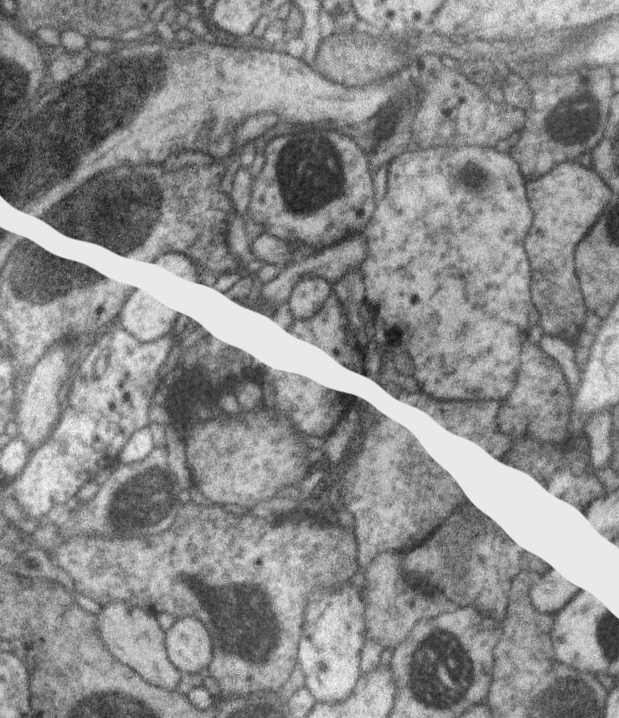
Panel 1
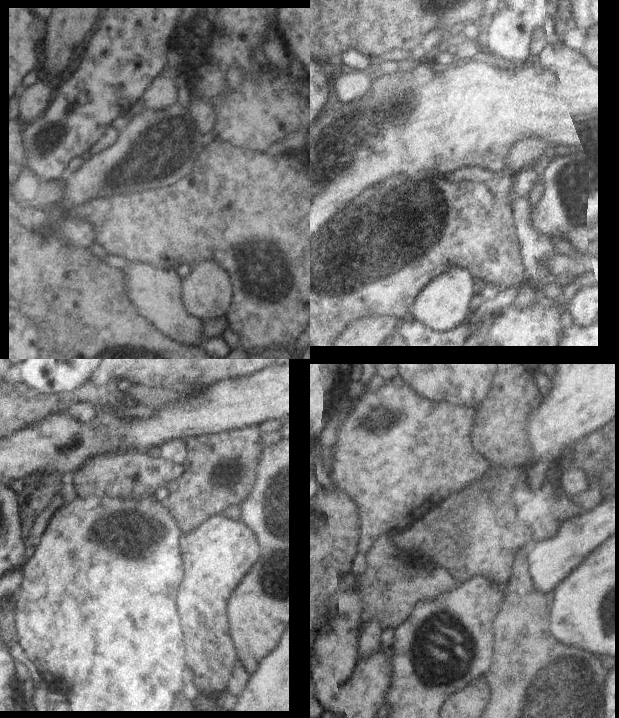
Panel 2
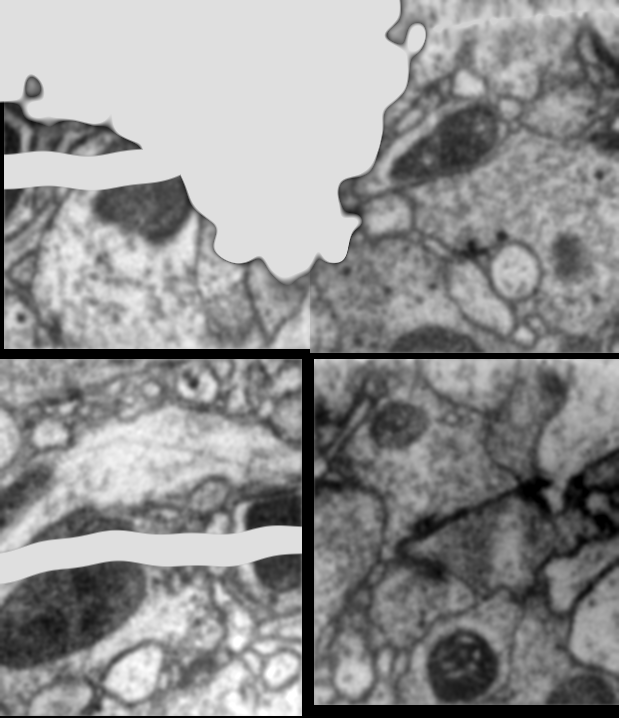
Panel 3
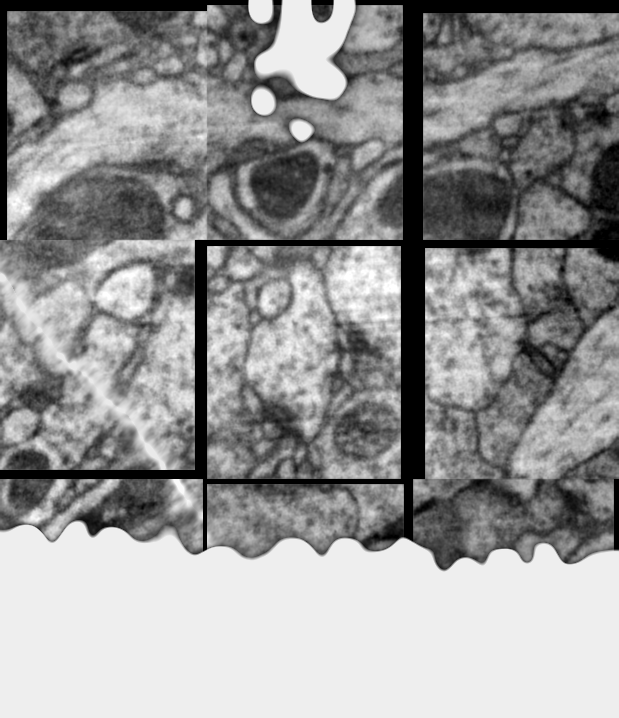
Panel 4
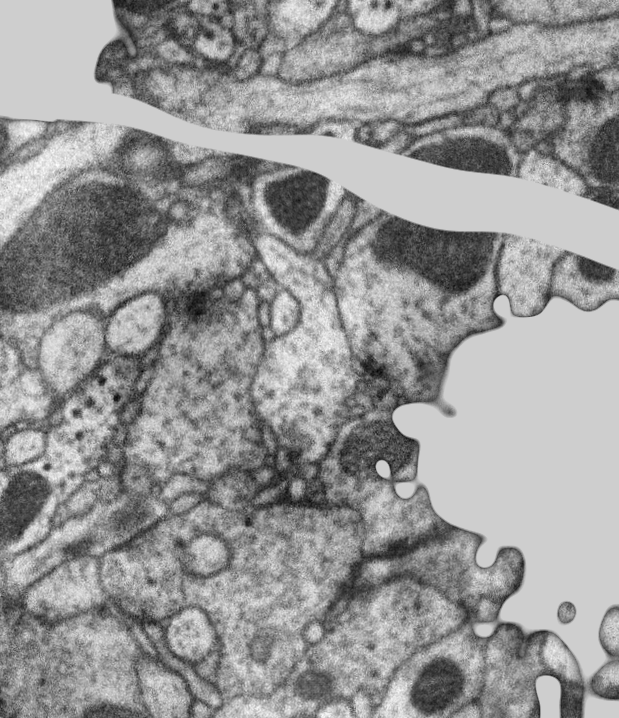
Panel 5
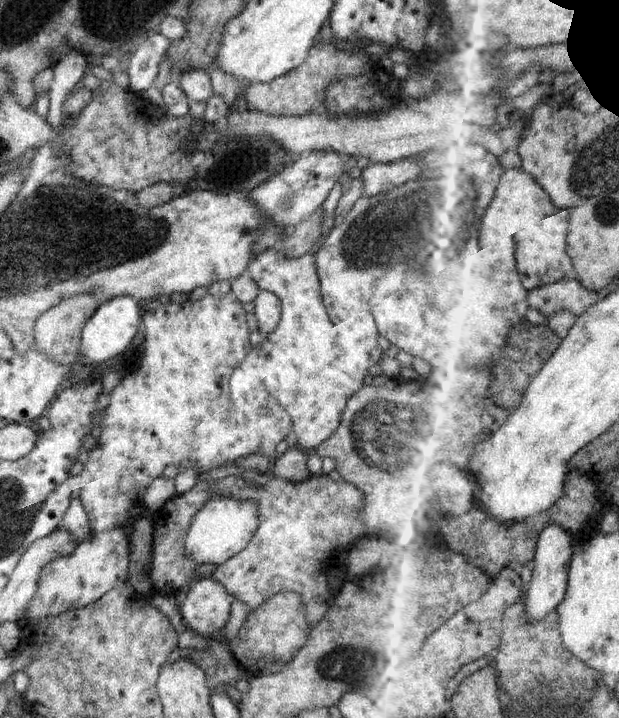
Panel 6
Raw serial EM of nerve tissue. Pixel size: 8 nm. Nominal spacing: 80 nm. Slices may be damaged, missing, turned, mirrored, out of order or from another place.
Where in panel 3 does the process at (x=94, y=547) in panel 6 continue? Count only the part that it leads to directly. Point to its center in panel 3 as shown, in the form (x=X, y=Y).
(x=391, y=215)

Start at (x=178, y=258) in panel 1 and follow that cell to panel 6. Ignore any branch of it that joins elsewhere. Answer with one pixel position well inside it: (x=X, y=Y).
(x=113, y=327)

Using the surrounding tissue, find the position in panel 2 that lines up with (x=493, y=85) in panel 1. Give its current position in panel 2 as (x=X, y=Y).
(x=150, y=437)

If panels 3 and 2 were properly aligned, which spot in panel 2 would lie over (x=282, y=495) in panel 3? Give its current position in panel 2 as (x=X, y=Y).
(x=586, y=124)

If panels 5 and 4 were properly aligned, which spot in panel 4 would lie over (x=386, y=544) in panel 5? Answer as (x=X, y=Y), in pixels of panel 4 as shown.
(x=377, y=526)

